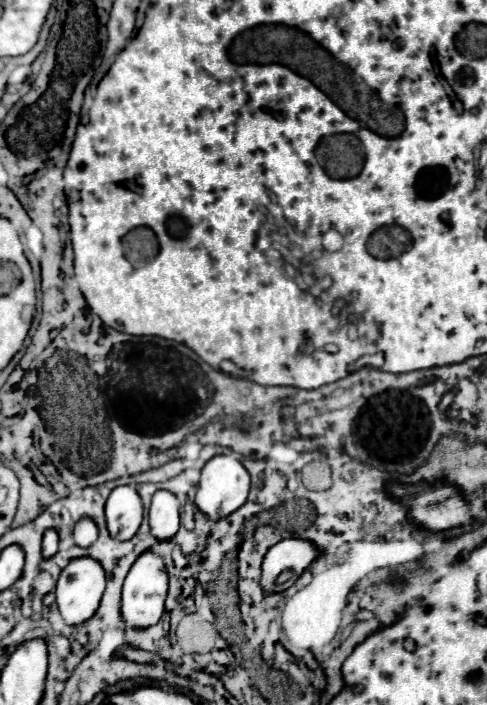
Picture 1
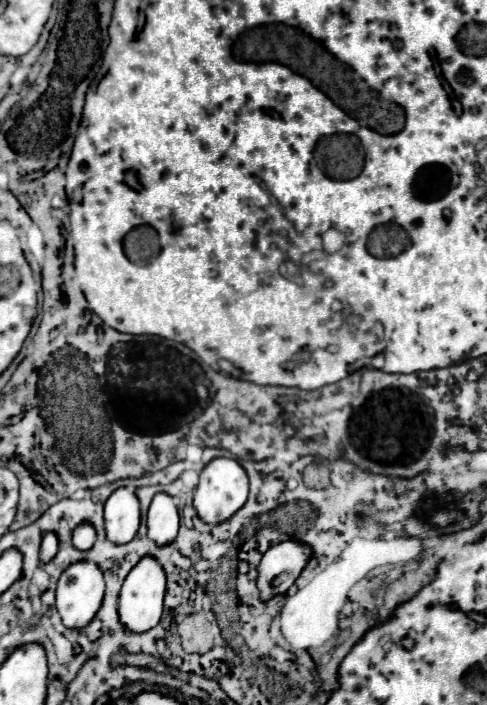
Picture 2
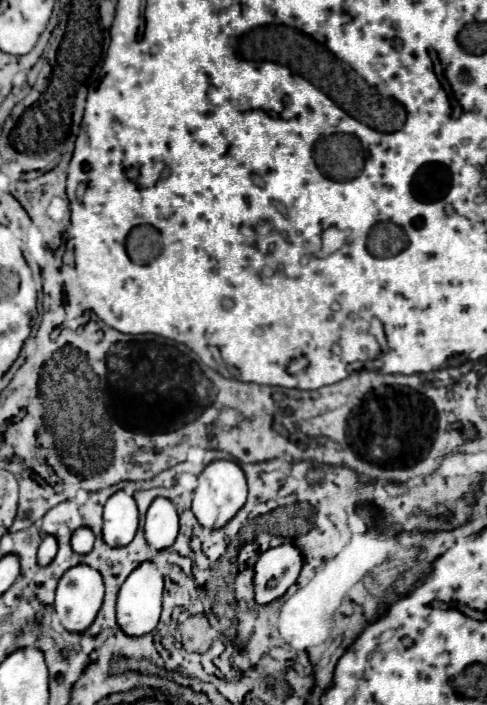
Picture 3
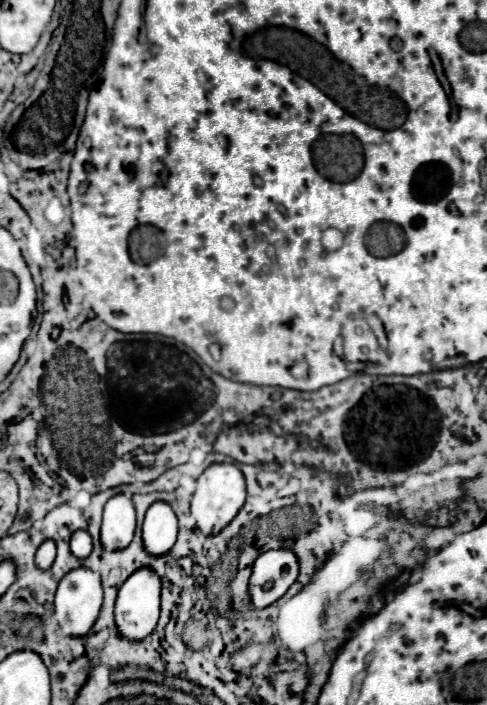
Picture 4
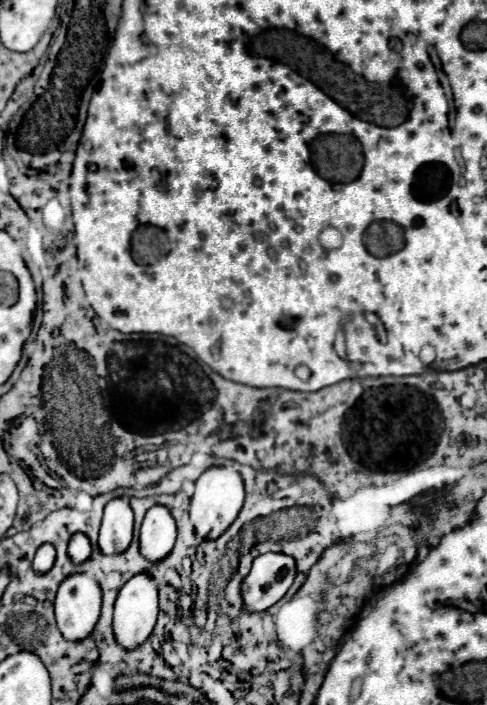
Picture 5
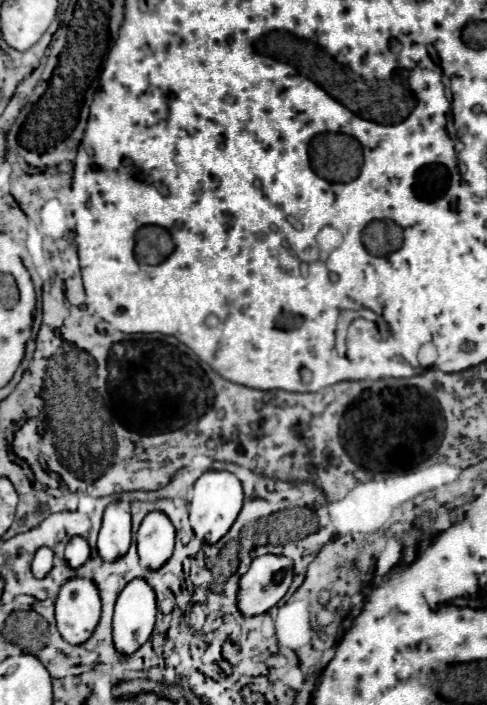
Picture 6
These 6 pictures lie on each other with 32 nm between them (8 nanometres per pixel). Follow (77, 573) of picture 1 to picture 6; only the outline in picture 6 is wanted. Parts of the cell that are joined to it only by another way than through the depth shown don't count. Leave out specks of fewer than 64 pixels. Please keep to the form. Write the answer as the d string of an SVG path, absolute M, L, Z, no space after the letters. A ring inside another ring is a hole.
M72 578L56 600L56 624L68 644L84 644L100 620L100 594L92 580Z

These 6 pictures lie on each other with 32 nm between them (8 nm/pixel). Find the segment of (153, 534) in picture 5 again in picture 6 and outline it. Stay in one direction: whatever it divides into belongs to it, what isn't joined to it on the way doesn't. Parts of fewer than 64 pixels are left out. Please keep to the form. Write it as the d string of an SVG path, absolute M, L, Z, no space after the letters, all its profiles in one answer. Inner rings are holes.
M150 512L138 530L138 556L148 570L162 568L174 550L174 526L162 512Z

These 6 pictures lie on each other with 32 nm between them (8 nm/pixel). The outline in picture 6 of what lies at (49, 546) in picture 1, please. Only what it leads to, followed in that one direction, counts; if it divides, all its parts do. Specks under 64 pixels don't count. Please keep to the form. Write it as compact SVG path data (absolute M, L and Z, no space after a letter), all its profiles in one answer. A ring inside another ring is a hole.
M40 548L32 562L32 574L36 578L44 578L52 568L52 560L54 560L54 552L50 548Z

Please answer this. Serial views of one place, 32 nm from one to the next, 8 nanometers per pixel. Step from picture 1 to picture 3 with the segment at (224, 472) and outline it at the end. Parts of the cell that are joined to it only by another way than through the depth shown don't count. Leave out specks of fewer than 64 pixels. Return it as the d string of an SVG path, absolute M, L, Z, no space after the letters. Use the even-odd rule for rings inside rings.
M216 460L208 464L204 472L198 476L198 488L192 498L192 512L202 528L218 530L236 516L236 512L244 506L246 496L248 496L248 486L242 468L232 460Z

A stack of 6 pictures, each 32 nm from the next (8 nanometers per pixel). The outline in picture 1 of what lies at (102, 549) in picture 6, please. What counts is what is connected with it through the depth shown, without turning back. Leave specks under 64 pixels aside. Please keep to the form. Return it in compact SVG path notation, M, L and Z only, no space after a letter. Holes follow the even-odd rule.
M118 486L106 502L106 528L114 540L130 540L142 522L142 500L134 486Z

